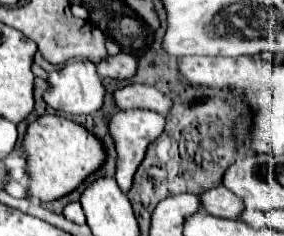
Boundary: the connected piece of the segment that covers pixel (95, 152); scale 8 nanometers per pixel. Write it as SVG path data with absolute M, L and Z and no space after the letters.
M45 114L37 118L33 124L29 124L25 140L23 140L23 150L27 154L27 172L31 176L31 196L39 198L41 202L53 202L75 188L79 188L93 172L97 172L107 158L103 142L91 134L85 126L63 118L63 116L53 116Z

